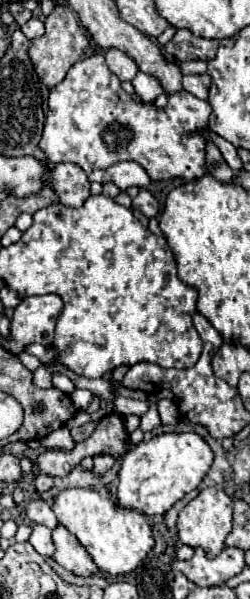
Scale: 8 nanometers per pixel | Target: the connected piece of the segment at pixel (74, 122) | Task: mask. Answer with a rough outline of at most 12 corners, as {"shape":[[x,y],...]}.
{"shape":[[103,54],[51,90],[39,148],[85,172],[205,176],[211,106],[135,102]]}

